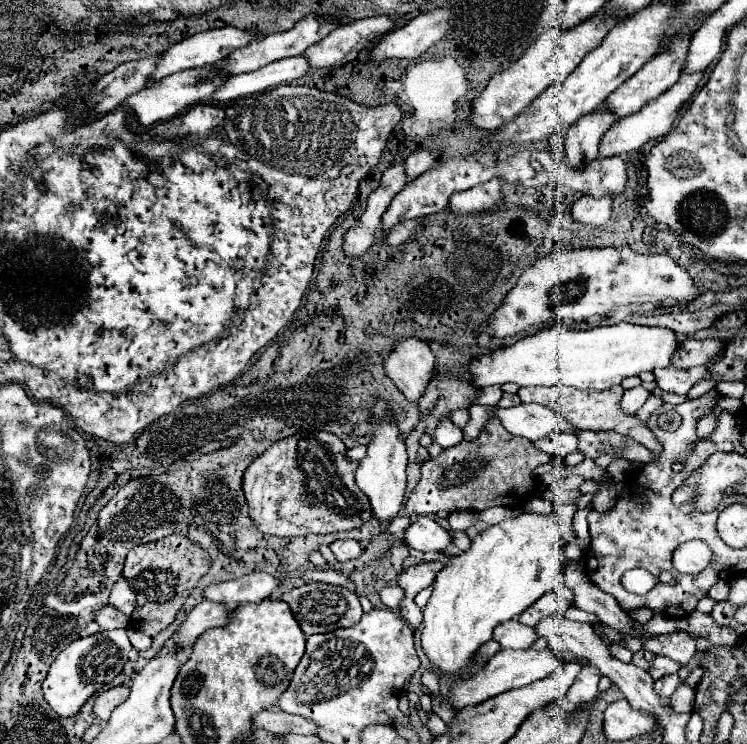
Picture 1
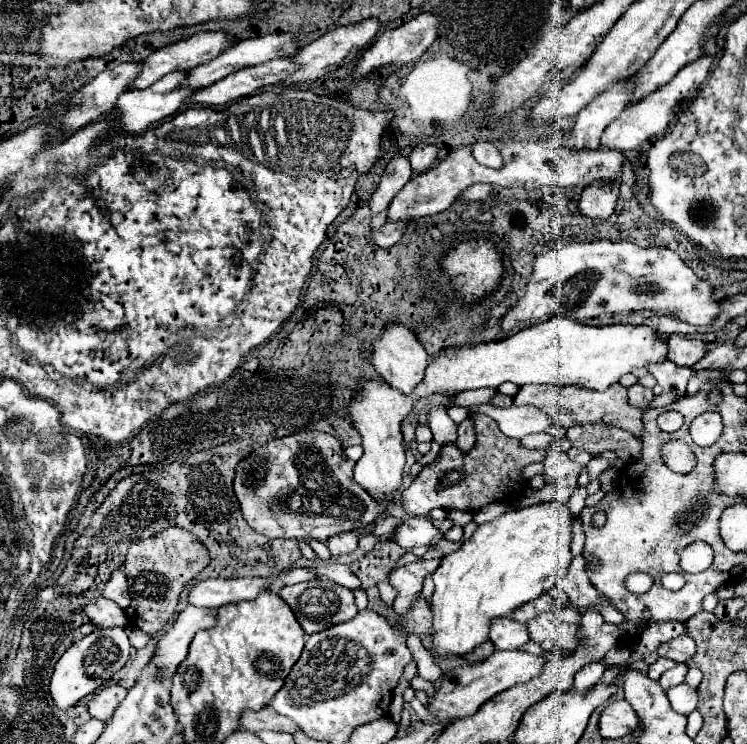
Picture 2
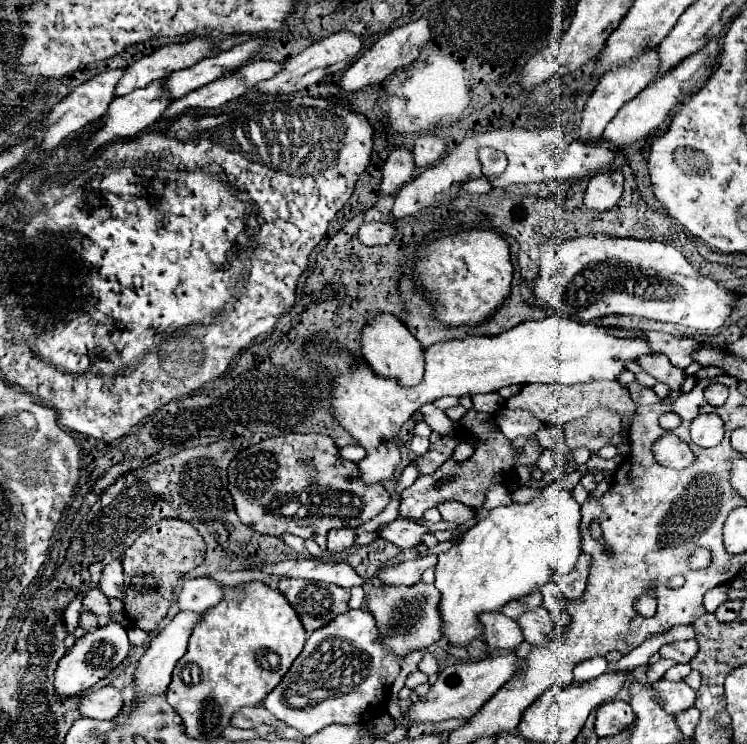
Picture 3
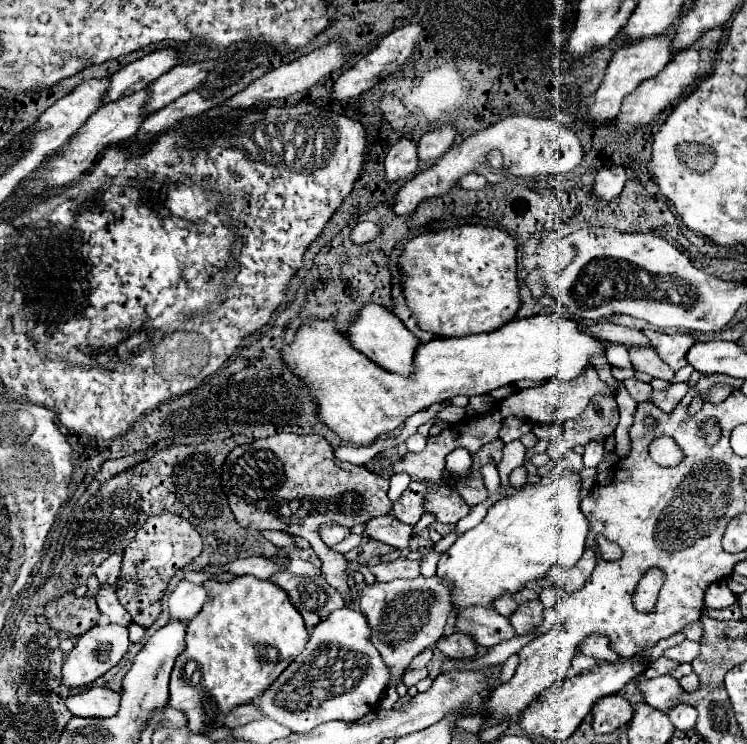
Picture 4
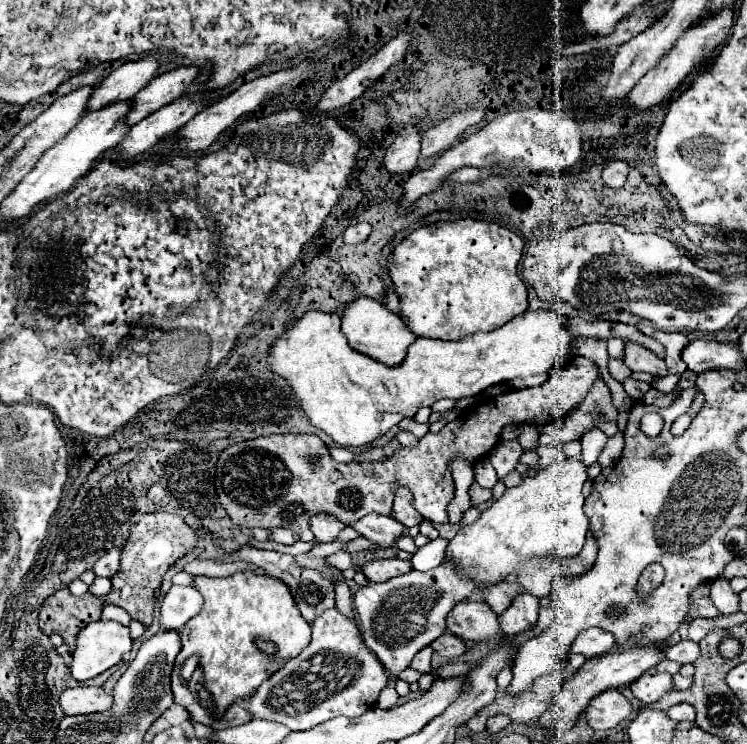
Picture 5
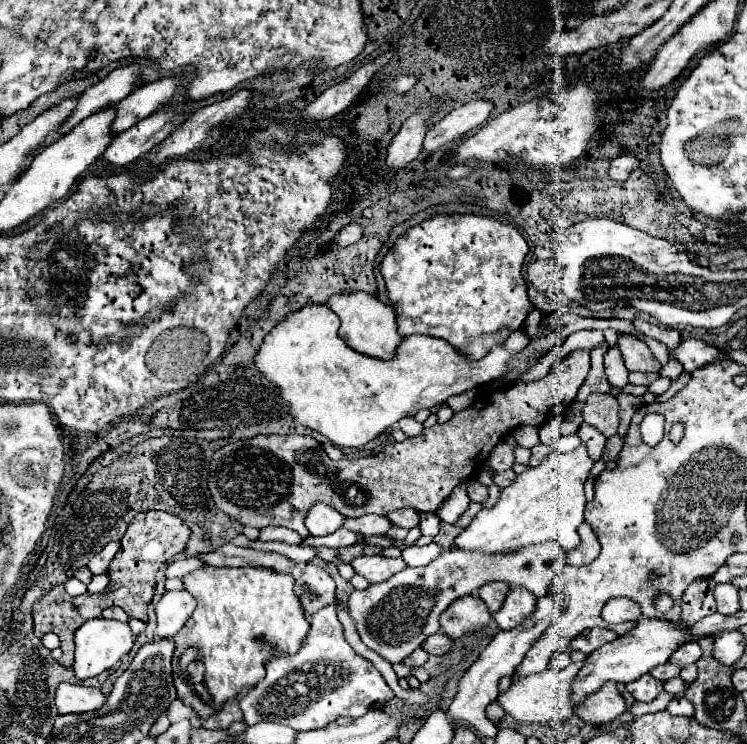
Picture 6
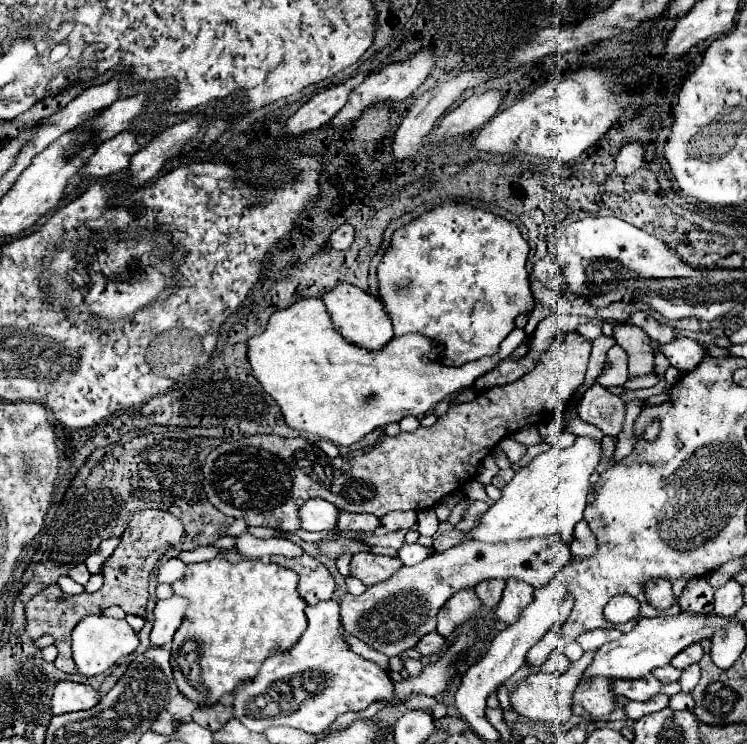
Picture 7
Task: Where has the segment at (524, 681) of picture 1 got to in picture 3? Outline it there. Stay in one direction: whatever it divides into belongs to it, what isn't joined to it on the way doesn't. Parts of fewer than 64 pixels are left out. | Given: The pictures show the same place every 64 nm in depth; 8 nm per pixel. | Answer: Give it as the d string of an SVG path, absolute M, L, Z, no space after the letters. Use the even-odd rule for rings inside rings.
M502 654L502 656L490 656L480 662L470 662L470 664L456 664L448 666L438 674L436 684L430 688L430 692L414 702L408 708L408 714L396 720L394 724L414 724L414 722L440 722L440 720L450 720L450 718L472 718L478 708L490 700L506 682L510 682L514 676L518 676L526 668L526 660L518 658L516 654Z

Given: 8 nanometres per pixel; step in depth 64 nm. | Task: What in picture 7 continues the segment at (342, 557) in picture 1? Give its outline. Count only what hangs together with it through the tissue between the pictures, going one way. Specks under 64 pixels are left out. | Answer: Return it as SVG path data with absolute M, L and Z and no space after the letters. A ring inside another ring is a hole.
M308 500L304 508L300 508L300 522L308 532L336 530L338 510L326 500Z

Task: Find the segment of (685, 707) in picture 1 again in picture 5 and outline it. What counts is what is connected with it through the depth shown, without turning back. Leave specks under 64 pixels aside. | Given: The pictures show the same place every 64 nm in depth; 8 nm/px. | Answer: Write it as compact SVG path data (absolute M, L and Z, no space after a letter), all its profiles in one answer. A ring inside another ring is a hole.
M644 674L640 676L636 682L630 684L634 696L644 702L644 704L654 704L658 702L664 694L668 692L674 692L674 682L672 682L672 676L670 674L656 674L656 676L650 676L650 674Z

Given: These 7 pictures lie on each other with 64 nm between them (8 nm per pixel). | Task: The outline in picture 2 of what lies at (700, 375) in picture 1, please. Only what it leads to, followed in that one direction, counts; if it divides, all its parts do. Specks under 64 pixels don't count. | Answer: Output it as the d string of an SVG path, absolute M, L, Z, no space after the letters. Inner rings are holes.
M666 360L666 364L652 364L652 368L648 368L648 370L662 386L662 394L656 396L648 404L648 408L662 408L662 406L668 406L676 396L684 396L686 384L694 376L692 368L676 366L670 360Z

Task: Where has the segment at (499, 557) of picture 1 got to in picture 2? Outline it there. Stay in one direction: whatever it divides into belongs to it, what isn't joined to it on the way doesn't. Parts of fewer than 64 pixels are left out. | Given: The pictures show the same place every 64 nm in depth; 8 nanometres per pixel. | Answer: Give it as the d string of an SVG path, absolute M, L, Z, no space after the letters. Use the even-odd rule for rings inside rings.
M542 502L536 506L520 508L514 512L506 512L500 518L480 524L470 540L462 544L460 550L442 558L440 568L432 574L436 590L430 600L432 612L432 634L428 650L438 658L456 658L472 652L478 644L488 640L490 624L496 618L512 616L514 610L524 606L528 600L538 598L552 586L560 582L568 572L568 564L572 560L570 554L572 540L572 516L562 502Z

